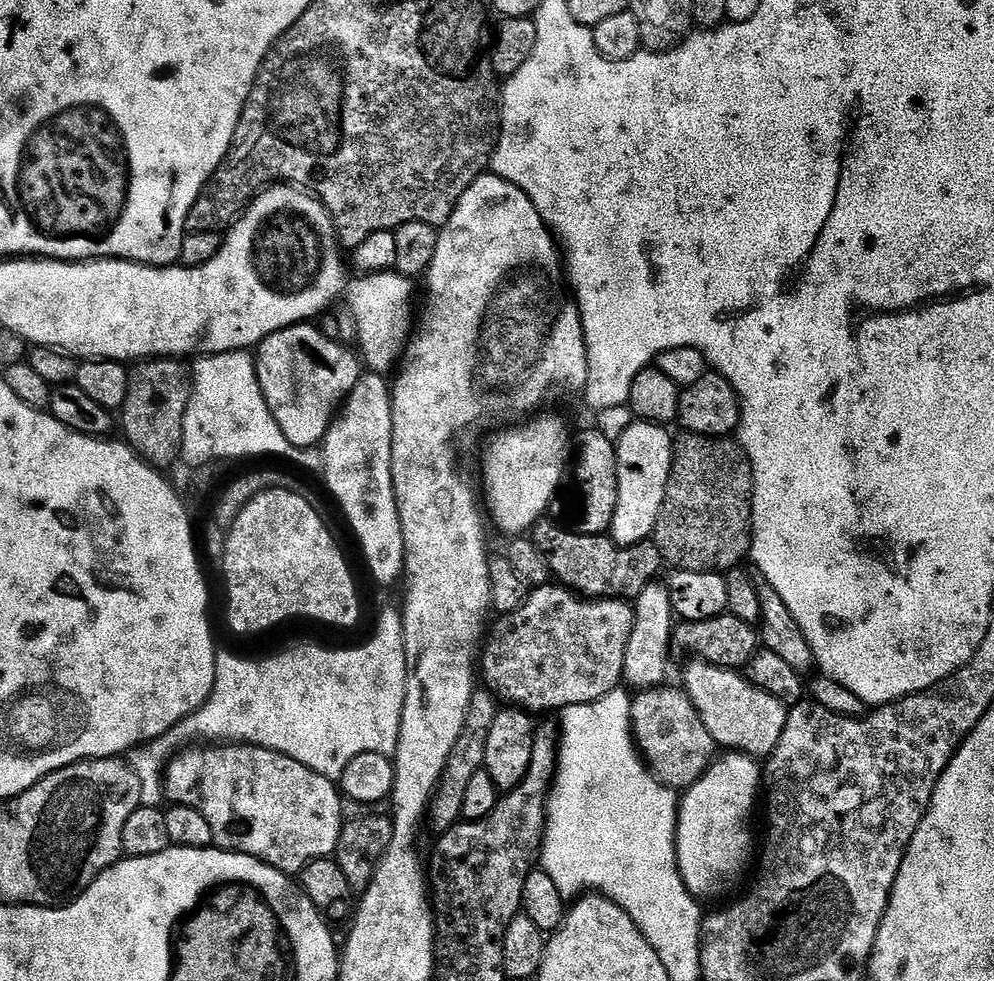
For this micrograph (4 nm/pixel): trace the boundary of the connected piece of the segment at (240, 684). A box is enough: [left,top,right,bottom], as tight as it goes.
[127,605,410,806]

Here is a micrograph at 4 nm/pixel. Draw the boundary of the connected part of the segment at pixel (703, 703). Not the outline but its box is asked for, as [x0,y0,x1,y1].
[682,661,787,758]

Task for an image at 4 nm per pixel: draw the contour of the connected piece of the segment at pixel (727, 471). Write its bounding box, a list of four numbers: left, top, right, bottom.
[654,432,752,574]

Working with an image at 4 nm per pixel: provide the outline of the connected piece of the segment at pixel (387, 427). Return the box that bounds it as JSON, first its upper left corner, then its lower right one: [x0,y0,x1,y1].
[322,374,405,584]

